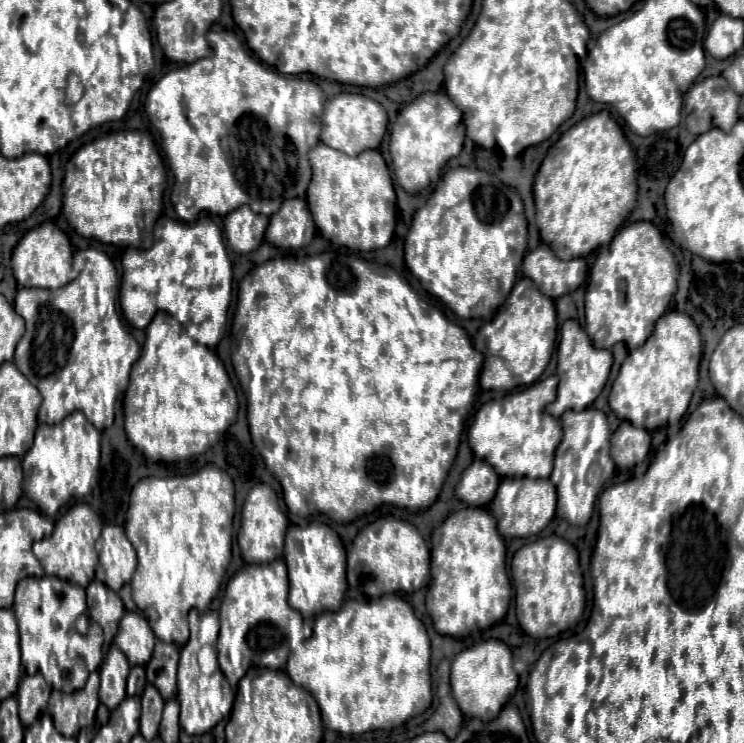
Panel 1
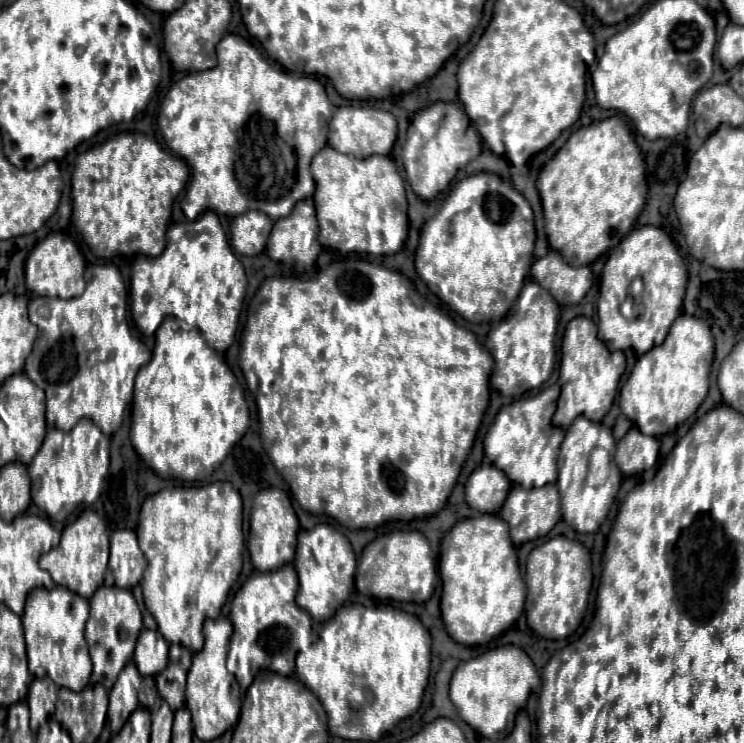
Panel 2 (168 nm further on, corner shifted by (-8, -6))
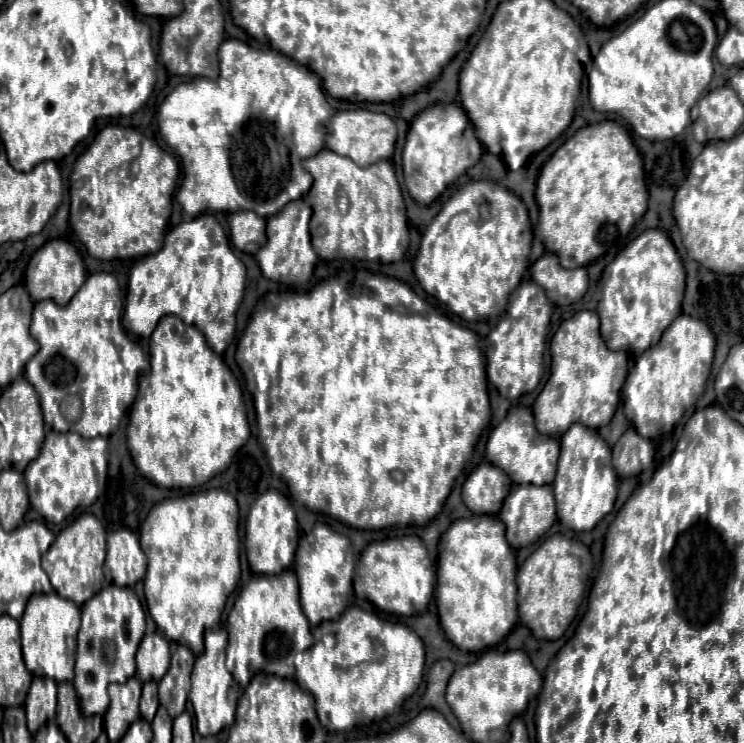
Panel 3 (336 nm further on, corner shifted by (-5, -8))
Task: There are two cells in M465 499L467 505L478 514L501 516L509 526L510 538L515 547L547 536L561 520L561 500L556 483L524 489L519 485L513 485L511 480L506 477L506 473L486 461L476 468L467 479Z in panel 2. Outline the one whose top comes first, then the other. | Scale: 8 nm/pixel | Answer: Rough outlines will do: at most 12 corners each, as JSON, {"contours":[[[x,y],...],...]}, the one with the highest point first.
{"contours":[[[485,461],[467,479],[465,501],[499,515],[513,483]],[[556,483],[513,485],[499,516],[519,547],[561,520]]]}

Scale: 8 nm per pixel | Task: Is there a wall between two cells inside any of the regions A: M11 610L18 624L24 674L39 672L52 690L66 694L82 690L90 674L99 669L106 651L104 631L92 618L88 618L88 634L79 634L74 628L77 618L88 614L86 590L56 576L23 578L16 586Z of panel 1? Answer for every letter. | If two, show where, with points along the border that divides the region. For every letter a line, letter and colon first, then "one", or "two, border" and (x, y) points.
A: one

